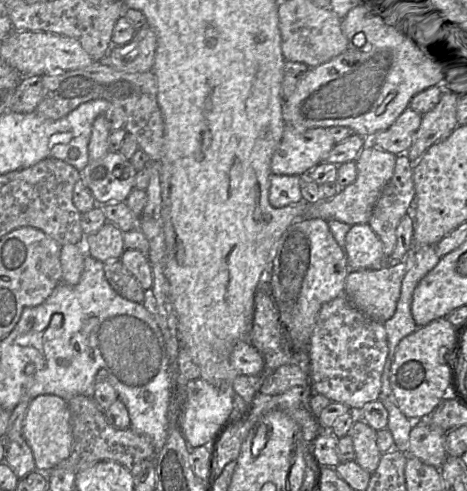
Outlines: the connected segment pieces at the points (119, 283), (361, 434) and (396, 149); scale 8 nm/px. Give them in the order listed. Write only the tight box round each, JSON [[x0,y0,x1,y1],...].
[[104,260,148,304],[348,418,382,474],[368,108,422,155]]

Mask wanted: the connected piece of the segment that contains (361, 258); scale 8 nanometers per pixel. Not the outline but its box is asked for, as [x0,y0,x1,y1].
[343,224,390,270]

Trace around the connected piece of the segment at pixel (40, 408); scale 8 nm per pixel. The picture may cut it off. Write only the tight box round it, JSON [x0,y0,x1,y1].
[22,395,72,473]

